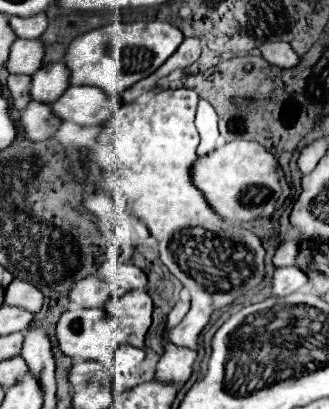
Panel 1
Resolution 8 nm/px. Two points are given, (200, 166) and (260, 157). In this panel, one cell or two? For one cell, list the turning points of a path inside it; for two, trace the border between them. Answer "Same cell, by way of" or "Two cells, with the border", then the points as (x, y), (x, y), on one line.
Same cell, by way of (235, 178)

